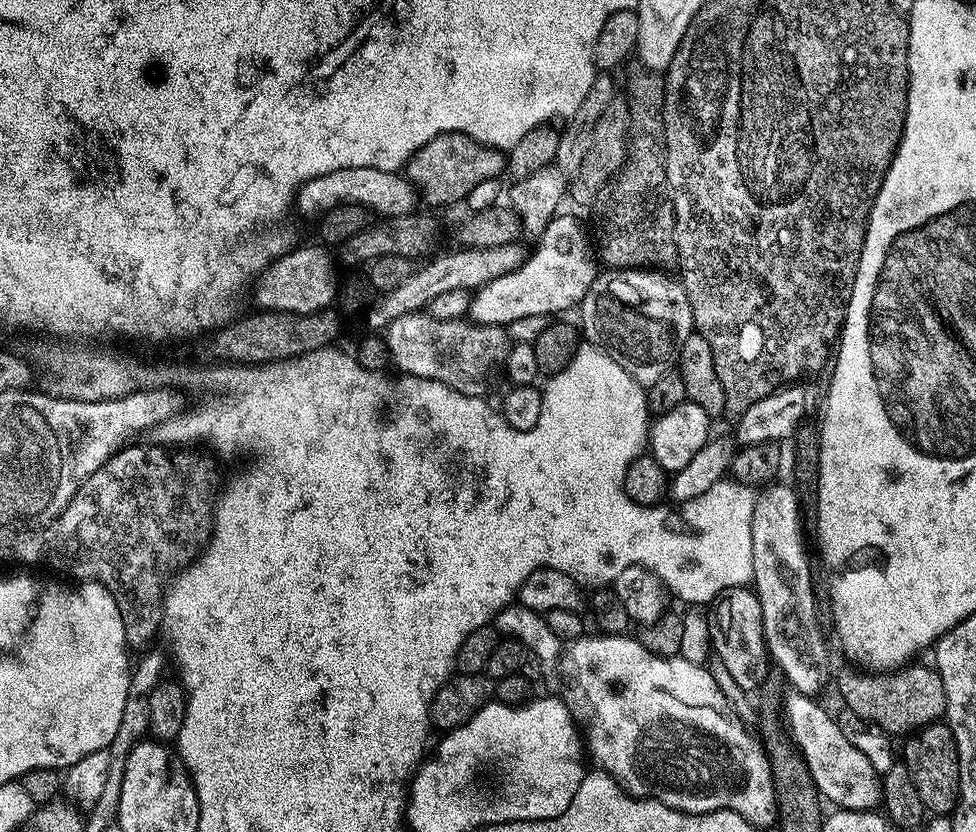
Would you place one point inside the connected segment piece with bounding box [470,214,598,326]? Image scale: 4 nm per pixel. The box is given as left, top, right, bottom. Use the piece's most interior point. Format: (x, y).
(558, 273)

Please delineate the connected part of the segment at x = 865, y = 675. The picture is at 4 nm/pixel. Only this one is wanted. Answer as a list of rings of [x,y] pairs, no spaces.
[[[917,662],[895,670],[861,670],[856,666],[850,667],[834,676],[834,684],[836,680],[836,688],[844,699],[843,707],[858,714],[858,718],[877,724],[884,732],[911,734],[928,724],[937,723],[943,717],[946,690],[942,690],[942,678],[936,669],[924,669]]]

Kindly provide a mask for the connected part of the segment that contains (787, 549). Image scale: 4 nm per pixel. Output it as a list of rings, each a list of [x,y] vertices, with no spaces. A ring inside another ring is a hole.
[[[781,482],[773,483],[771,486],[763,489],[764,493],[759,493],[756,496],[756,505],[754,506],[754,518],[752,519],[752,549],[754,550],[754,570],[752,571],[752,584],[754,585],[754,591],[756,597],[760,599],[760,605],[762,606],[762,618],[764,619],[764,641],[768,643],[768,655],[771,663],[780,667],[780,672],[789,680],[791,687],[795,691],[806,694],[810,697],[815,697],[816,692],[820,692],[824,688],[824,683],[829,683],[830,672],[828,676],[828,644],[824,641],[825,629],[820,623],[818,614],[816,613],[816,599],[812,593],[812,579],[810,578],[810,570],[813,565],[808,561],[808,556],[804,553],[804,532],[800,529],[800,508],[802,509],[801,501],[798,499],[795,491],[791,487],[788,488]]]

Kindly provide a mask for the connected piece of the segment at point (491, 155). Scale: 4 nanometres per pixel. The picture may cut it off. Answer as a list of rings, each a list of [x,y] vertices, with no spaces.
[[[447,132],[441,136],[436,136],[430,142],[416,151],[407,162],[406,179],[413,189],[418,193],[419,199],[429,204],[432,208],[444,208],[447,204],[460,204],[464,202],[474,186],[481,185],[487,179],[495,180],[505,175],[506,156],[503,151],[497,148],[487,148],[484,144],[471,140],[466,134],[461,132]]]

